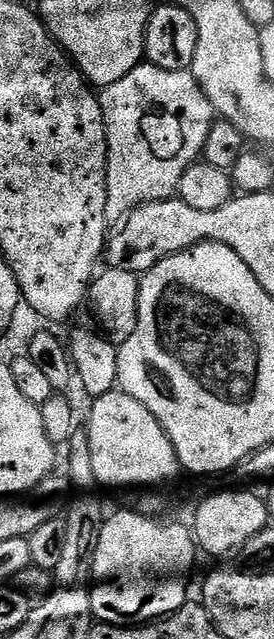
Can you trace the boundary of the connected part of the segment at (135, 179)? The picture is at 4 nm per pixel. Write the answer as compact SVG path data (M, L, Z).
M147 64L134 67L130 73L122 76L122 80L103 87L99 99L100 107L104 113L106 136L108 137L108 195L106 196L106 216L108 217L109 223L120 224L123 223L124 219L137 206L144 206L147 202L163 202L165 198L173 197L176 194L178 184L182 180L182 172L203 155L206 136L210 136L210 128L214 121L214 111L210 100L206 100L202 88L196 83L196 78L189 71L179 70L178 72L170 72L166 68L158 68L157 66Z

